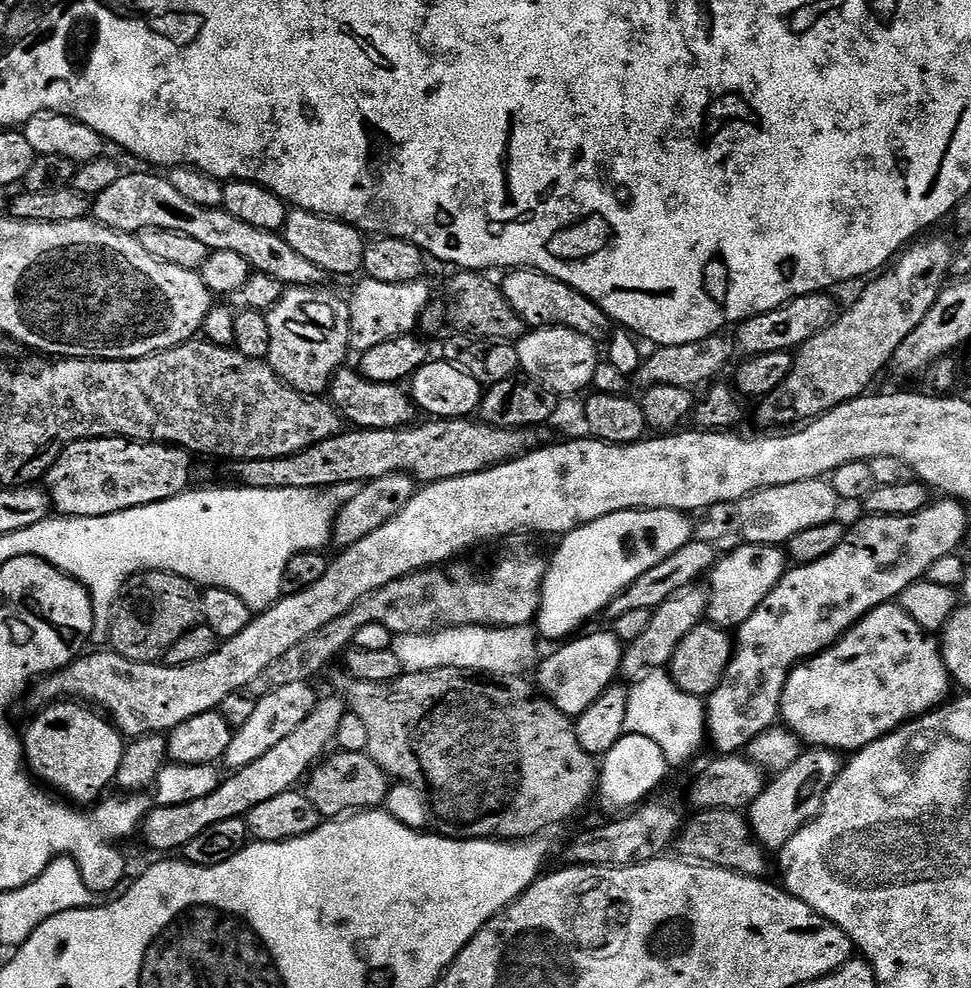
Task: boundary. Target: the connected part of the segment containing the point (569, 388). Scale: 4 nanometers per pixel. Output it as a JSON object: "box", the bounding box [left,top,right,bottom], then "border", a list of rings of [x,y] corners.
{"box":[515,328,602,397],"border":[[[533,328],[525,331],[524,337],[515,341],[518,350],[520,366],[525,377],[537,380],[542,386],[559,394],[561,397],[572,396],[575,392],[580,392],[585,387],[591,385],[594,378],[594,370],[602,362],[602,356],[596,353],[597,341],[586,338],[569,328]]]}

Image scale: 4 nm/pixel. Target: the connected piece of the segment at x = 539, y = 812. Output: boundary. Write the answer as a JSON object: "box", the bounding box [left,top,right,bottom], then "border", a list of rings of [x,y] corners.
{"box":[332,669,600,840],"border":[[[436,669],[426,670],[424,673],[404,672],[396,680],[390,682],[362,682],[358,678],[349,676],[347,671],[339,670],[332,676],[332,684],[335,695],[344,701],[347,711],[358,714],[362,723],[366,726],[366,735],[370,737],[368,743],[368,756],[378,762],[378,766],[389,777],[397,781],[409,784],[422,790],[426,798],[428,808],[432,812],[432,820],[437,824],[443,835],[461,840],[479,840],[481,838],[495,838],[497,840],[530,840],[544,834],[547,828],[555,824],[564,824],[572,820],[588,803],[592,796],[597,795],[600,783],[600,774],[597,761],[578,742],[576,725],[573,717],[567,716],[558,706],[548,701],[547,696],[538,691],[537,685],[526,680],[523,675],[497,676],[477,674],[466,669]]]}

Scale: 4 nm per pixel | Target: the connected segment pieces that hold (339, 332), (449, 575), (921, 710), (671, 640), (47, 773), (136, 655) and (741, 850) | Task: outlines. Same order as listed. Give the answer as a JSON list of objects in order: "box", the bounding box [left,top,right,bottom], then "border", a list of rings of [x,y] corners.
[{"box":[267,285,349,395],"border":[[[291,285],[267,311],[270,354],[267,363],[279,377],[304,395],[321,395],[349,355],[348,302],[319,285]]]},{"box":[247,552,548,698],"border":[[[520,552],[517,556],[504,556],[500,564],[493,566],[489,572],[475,572],[468,564],[452,562],[443,568],[425,568],[419,572],[412,572],[408,576],[403,576],[400,580],[390,582],[382,586],[376,592],[370,593],[366,598],[357,602],[349,612],[334,618],[334,622],[326,622],[322,630],[310,634],[310,638],[302,638],[302,642],[297,642],[295,646],[290,646],[282,658],[274,658],[254,682],[250,682],[247,691],[253,697],[259,698],[278,690],[281,686],[290,686],[293,682],[307,684],[315,681],[315,676],[331,662],[339,657],[352,644],[354,634],[362,630],[362,626],[367,624],[381,624],[386,626],[386,630],[391,632],[434,632],[436,629],[450,627],[465,627],[467,624],[482,624],[490,628],[500,627],[522,627],[531,625],[536,617],[540,615],[540,599],[542,598],[542,586],[548,573],[548,560],[540,557],[536,552]]]},{"box":[780,602,954,754],"border":[[[893,602],[878,606],[870,615],[859,620],[843,638],[831,644],[826,651],[820,652],[803,664],[796,665],[796,669],[786,678],[786,686],[782,690],[780,720],[783,727],[791,730],[808,748],[829,748],[832,752],[855,754],[861,752],[866,746],[878,742],[883,736],[895,732],[897,728],[907,724],[909,720],[914,720],[917,716],[924,716],[927,712],[936,711],[949,699],[948,691],[951,688],[954,688],[954,681],[948,672],[944,656],[940,652],[937,637],[929,634],[926,630],[922,630],[922,626],[918,626],[918,622],[914,622],[914,618],[910,618],[910,614],[906,614],[906,610],[902,610],[899,603]]]},{"box":[619,586,708,685],"border":[[[693,586],[683,588],[678,594],[674,594],[666,602],[662,602],[653,611],[650,618],[650,626],[634,642],[630,642],[624,648],[624,657],[620,663],[619,679],[629,685],[642,682],[652,672],[667,669],[672,660],[674,650],[678,650],[678,642],[694,630],[705,619],[708,610],[708,593],[703,587]]]},{"box":[22,698,125,806],"border":[[[71,698],[41,707],[37,712],[40,713],[33,718],[32,725],[22,732],[27,771],[73,805],[88,806],[99,801],[109,791],[107,788],[113,787],[125,737],[103,712]]]},{"box":[106,572,201,664],"border":[[[139,572],[137,576],[125,580],[122,590],[112,607],[112,615],[106,621],[108,627],[108,640],[111,651],[122,658],[130,658],[139,664],[155,664],[163,661],[164,655],[186,634],[190,629],[201,623],[200,597],[197,585],[191,580],[182,578],[173,572]]]},{"box":[674,810,769,877],"border":[[[710,810],[697,811],[692,821],[681,827],[675,841],[674,848],[681,857],[692,862],[699,862],[713,868],[725,868],[743,876],[767,877],[769,853],[758,843],[756,835],[752,833],[747,815],[743,811]]]}]

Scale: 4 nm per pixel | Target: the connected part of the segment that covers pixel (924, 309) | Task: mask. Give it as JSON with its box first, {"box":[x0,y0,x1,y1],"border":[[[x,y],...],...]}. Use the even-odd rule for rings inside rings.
{"box":[756,236,954,426],"border":[[[927,236],[905,247],[891,267],[865,283],[869,284],[861,290],[860,297],[845,312],[843,309],[832,323],[826,325],[818,334],[814,334],[814,338],[810,338],[798,349],[792,362],[790,378],[786,378],[786,382],[782,382],[778,390],[759,401],[760,409],[757,410],[756,416],[762,423],[800,426],[816,419],[823,412],[829,412],[846,402],[856,400],[871,389],[868,387],[875,382],[876,375],[891,365],[898,346],[921,325],[922,318],[925,318],[934,306],[935,300],[945,289],[946,281],[949,279],[954,255],[953,245],[948,245],[940,236]]]}

